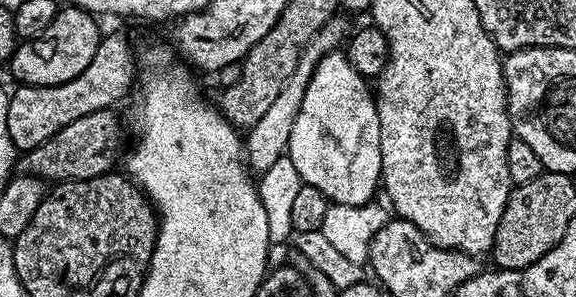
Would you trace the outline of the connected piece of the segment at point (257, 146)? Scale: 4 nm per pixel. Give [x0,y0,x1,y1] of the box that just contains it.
[245,16,348,172]

